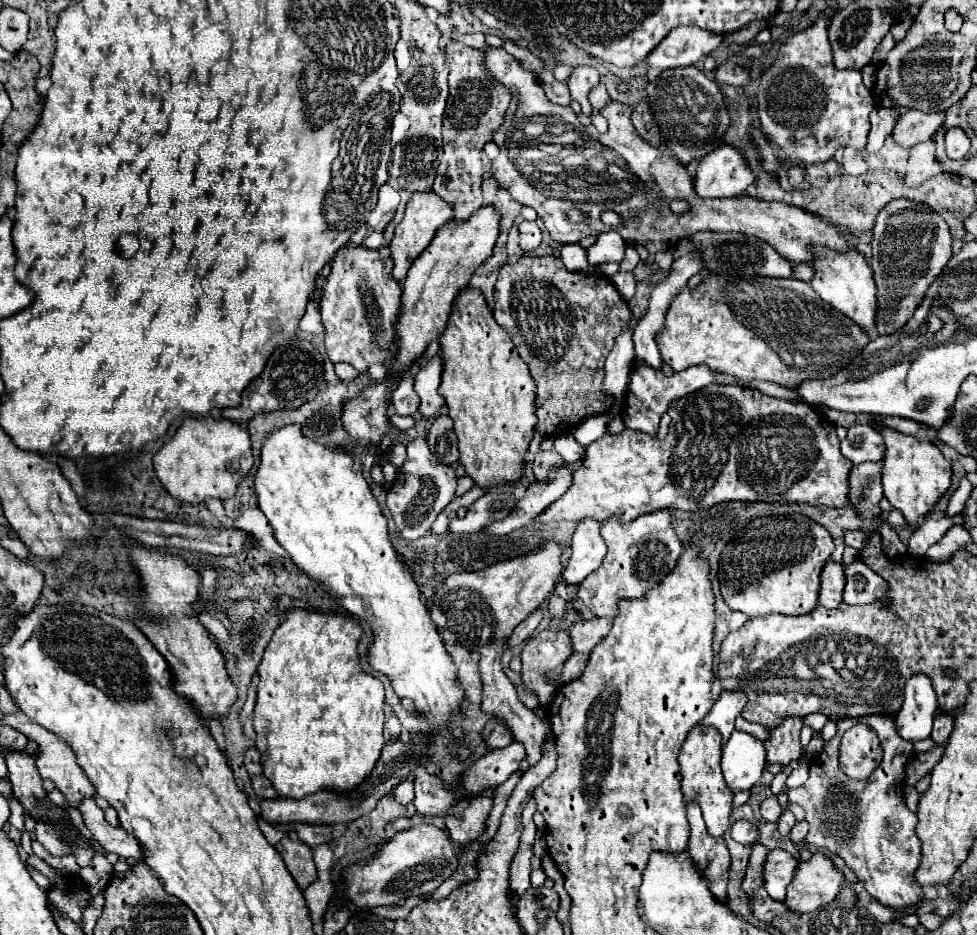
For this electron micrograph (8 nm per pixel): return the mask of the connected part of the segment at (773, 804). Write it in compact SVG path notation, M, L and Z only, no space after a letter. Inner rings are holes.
M770 797L770 799L766 799L766 801L760 805L762 819L766 819L766 821L778 821L778 817L780 817L780 811L782 811L782 807L778 805L776 797Z

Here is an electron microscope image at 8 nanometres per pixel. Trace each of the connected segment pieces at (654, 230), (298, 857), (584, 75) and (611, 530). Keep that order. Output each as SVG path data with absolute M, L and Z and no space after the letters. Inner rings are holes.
M484 47L482 53L486 57L486 71L512 91L512 103L506 117L494 131L494 143L500 147L500 155L492 161L490 177L508 191L514 201L536 209L554 241L568 245L586 235L614 229L626 243L642 245L654 255L672 249L680 239L694 233L724 231L758 237L778 249L778 253L792 263L814 261L814 245L836 249L836 253L846 249L856 251L856 245L848 237L842 237L834 225L806 209L774 201L766 203L748 195L700 199L694 193L686 167L674 157L662 155L636 133L630 121L630 105L610 101L602 109L602 117L608 119L610 127L606 133L598 133L594 125L582 127L570 107L552 103L536 79L536 73L522 69L504 49ZM672 199L686 199L692 207L690 213L674 215L668 207ZM574 207L590 215L586 225L576 225L566 219L566 211ZM606 209L616 211L622 217L622 223L616 227L604 225L600 213Z
M284 837L276 843L276 851L282 855L290 875L298 883L300 889L306 889L310 883L316 881L316 865L312 861L312 849L292 837Z
M584 65L576 67L576 69L572 71L572 75L568 77L568 81L566 81L568 87L570 87L572 99L580 103L582 113L584 113L586 117L592 115L592 107L590 107L590 103L588 103L588 91L590 91L598 81L600 81L598 71L596 71L594 67L584 67Z
M654 511L648 515L642 515L630 523L620 523L618 519L610 519L602 525L602 539L606 541L608 553L604 557L604 563L598 571L590 573L580 585L576 597L566 601L566 609L562 617L552 617L550 627L554 631L570 631L572 625L580 621L592 621L592 619L612 619L618 615L618 603L624 599L642 599L644 593L654 585L660 585L662 579L674 569L678 557L682 555L682 543L678 541L670 511Z

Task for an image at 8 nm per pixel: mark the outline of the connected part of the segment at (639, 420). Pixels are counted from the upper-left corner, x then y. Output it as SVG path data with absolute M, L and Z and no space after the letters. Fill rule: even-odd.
M636 365L632 369L630 375L630 385L628 385L628 393L626 393L626 405L624 405L624 423L628 429L638 429L644 433L658 433L658 425L660 425L660 417L666 413L670 401L680 399L684 395L690 395L706 385L710 385L714 381L712 371L706 365L696 365L674 373L670 377L666 377L662 371L654 371L646 365Z

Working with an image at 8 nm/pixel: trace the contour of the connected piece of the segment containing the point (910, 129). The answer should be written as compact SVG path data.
M908 111L892 129L892 139L896 145L910 149L922 141L928 141L934 135L934 129L940 127L944 113L922 113L922 111Z

